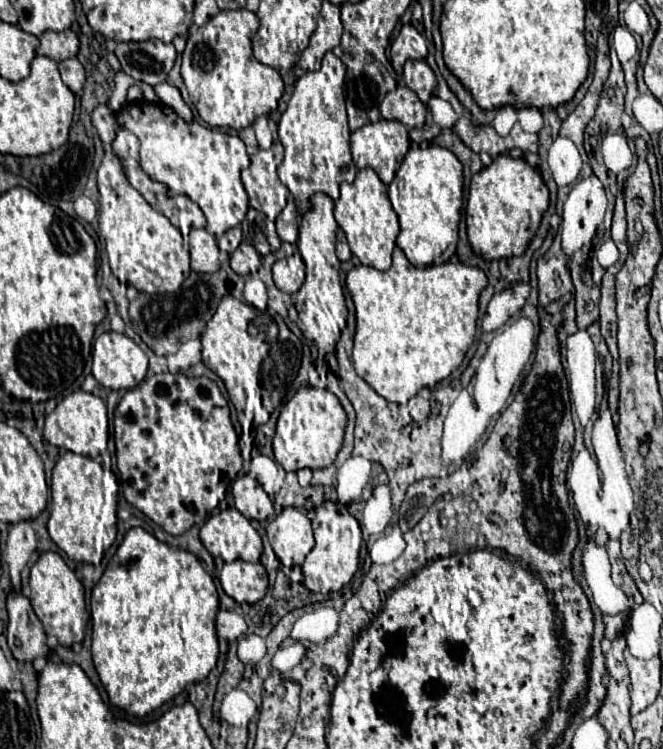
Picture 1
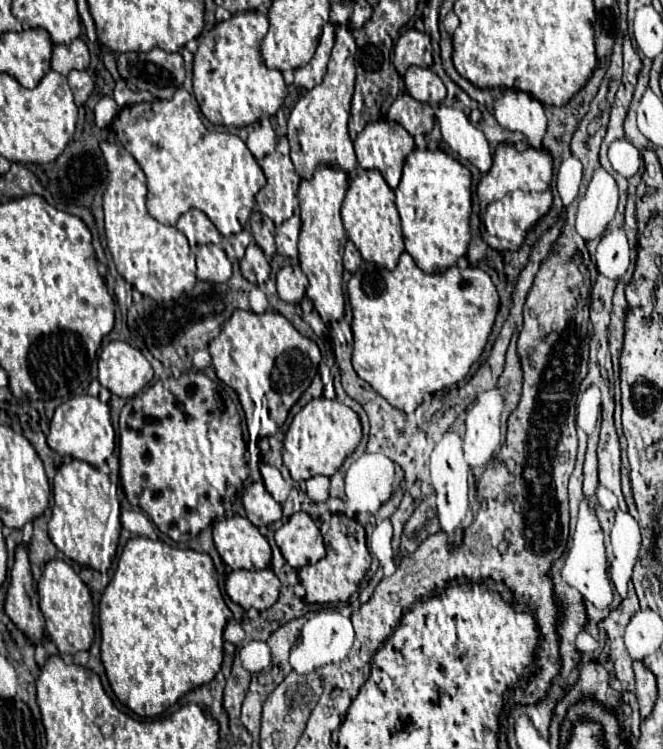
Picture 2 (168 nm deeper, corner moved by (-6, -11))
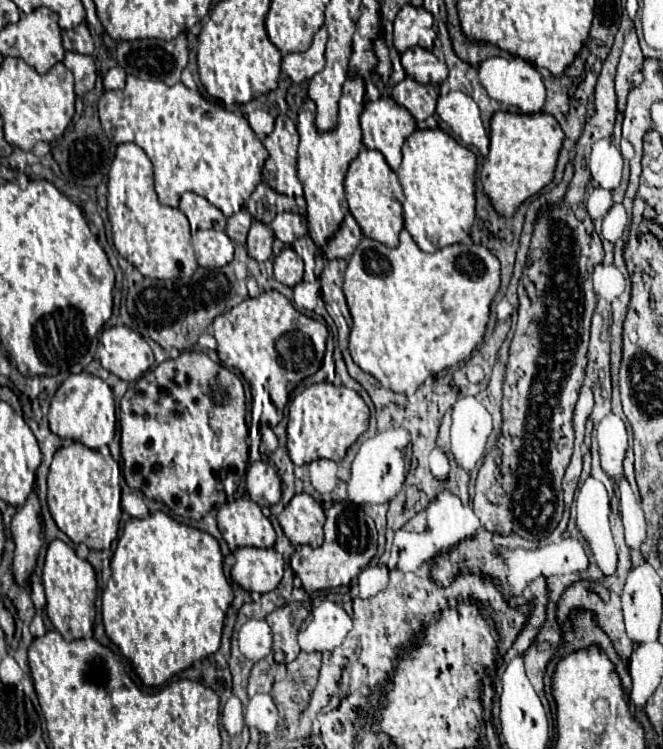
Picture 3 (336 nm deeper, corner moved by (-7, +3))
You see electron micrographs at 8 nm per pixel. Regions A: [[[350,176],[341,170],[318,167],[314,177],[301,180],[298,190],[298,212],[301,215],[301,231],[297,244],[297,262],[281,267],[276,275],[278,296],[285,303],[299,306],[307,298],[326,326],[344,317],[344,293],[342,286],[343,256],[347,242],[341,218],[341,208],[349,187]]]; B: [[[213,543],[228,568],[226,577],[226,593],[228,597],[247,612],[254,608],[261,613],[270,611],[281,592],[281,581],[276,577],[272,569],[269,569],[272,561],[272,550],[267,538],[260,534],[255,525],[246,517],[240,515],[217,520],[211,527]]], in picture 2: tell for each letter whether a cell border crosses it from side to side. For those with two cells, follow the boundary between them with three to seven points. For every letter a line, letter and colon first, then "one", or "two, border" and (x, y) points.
A: two, border (297, 261), (299, 267), (307, 276), (308, 284), (305, 289), (305, 297)
B: two, border (268, 568), (260, 570), (239, 568), (228, 571)

